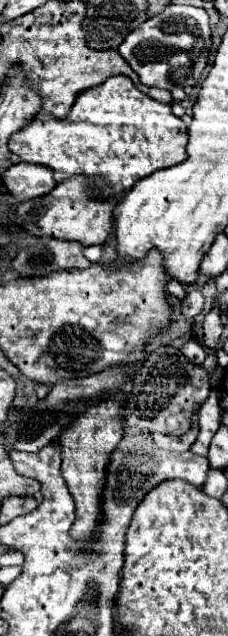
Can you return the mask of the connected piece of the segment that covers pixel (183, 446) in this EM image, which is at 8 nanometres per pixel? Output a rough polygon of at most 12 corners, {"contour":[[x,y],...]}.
{"contour":[[193,412],[191,432],[185,436],[153,434],[153,440],[163,450],[185,452],[197,440],[199,424]]}

